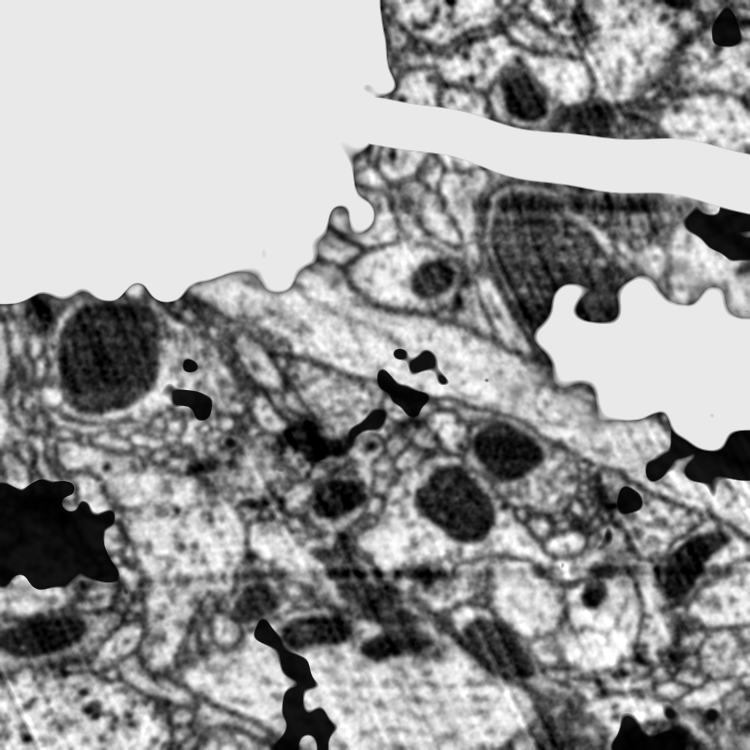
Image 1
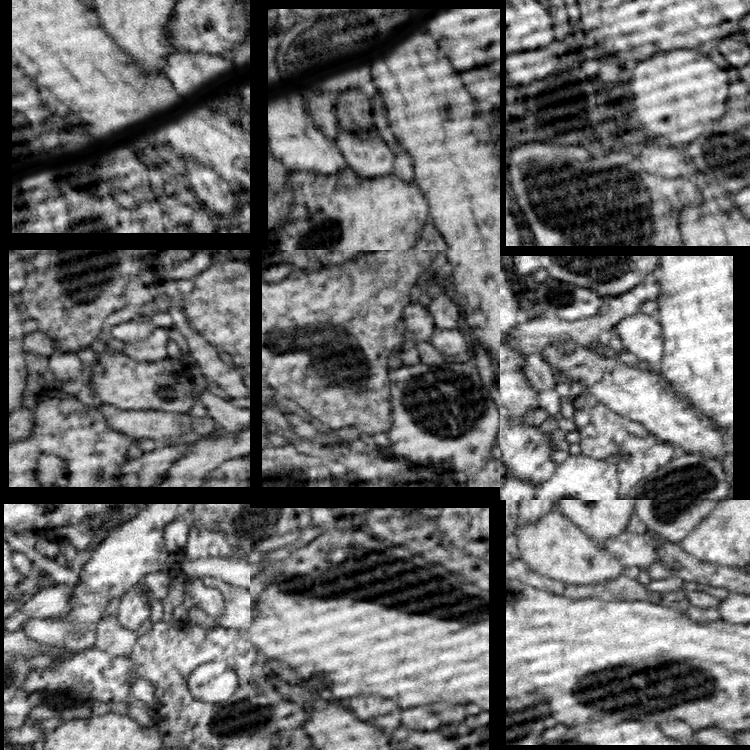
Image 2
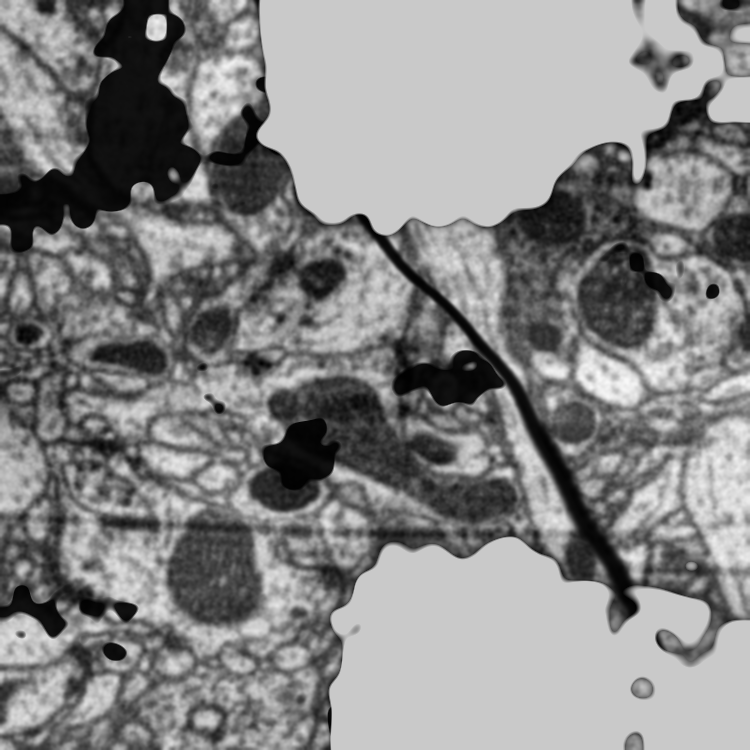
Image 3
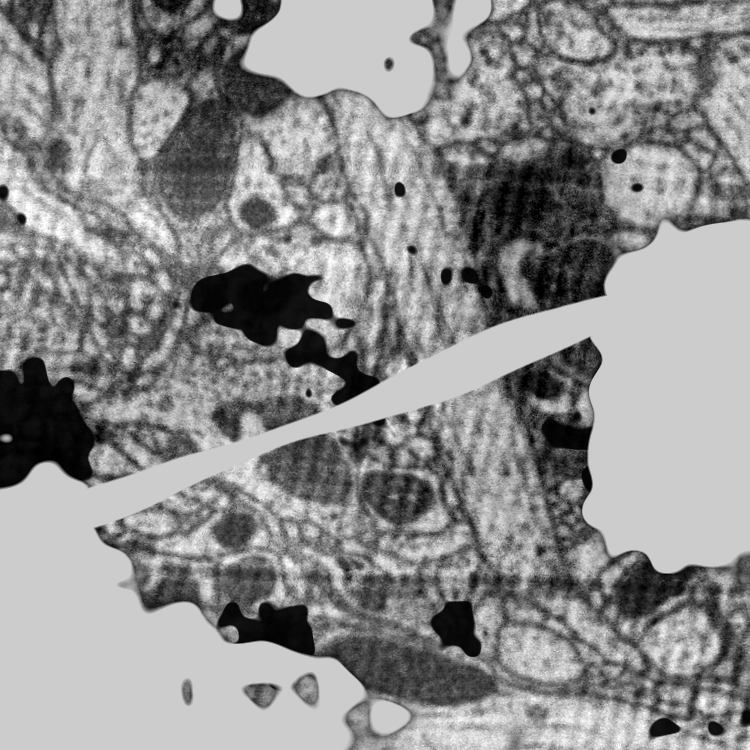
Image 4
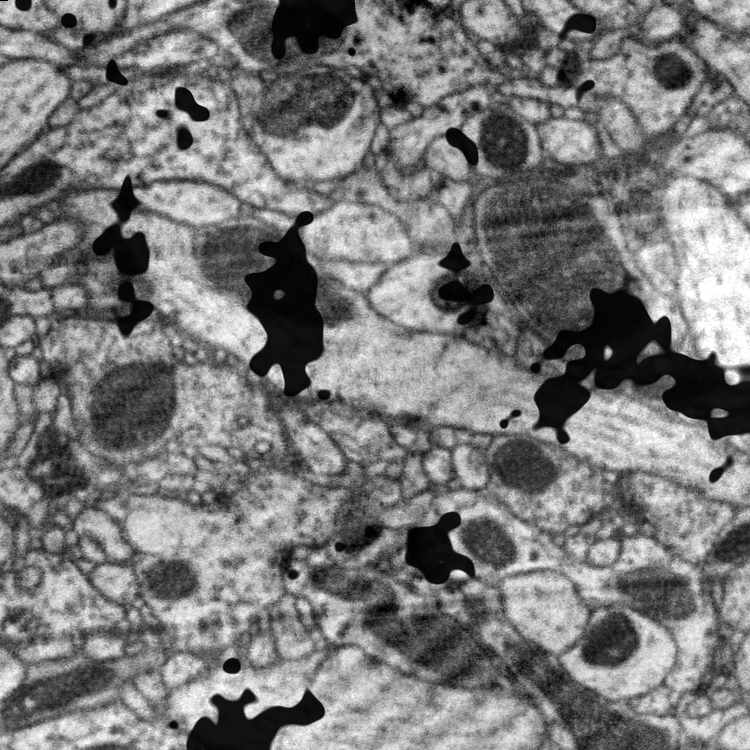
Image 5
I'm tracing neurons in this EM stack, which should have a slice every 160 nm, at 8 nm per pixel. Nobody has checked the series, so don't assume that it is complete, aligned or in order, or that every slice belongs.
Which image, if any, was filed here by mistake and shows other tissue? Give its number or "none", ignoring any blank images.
none

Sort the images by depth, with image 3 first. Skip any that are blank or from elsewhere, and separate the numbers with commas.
3, 4, 2, 1, 5

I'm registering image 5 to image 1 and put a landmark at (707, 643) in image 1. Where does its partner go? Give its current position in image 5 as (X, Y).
(743, 652)

